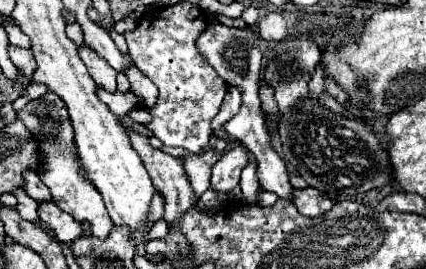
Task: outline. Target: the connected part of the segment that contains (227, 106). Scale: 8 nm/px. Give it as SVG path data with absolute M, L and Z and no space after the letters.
M228 85L219 113L211 121L212 135L226 139L227 135L221 128L231 117L239 112L241 106L241 93L231 85Z

